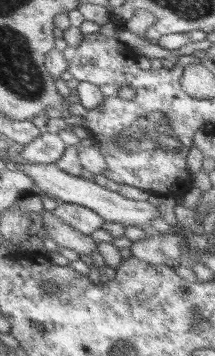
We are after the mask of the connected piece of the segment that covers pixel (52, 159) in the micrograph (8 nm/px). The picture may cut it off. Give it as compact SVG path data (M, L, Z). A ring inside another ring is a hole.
M45 132L24 146L19 156L24 163L55 164L63 156L66 148L67 145L59 135Z

